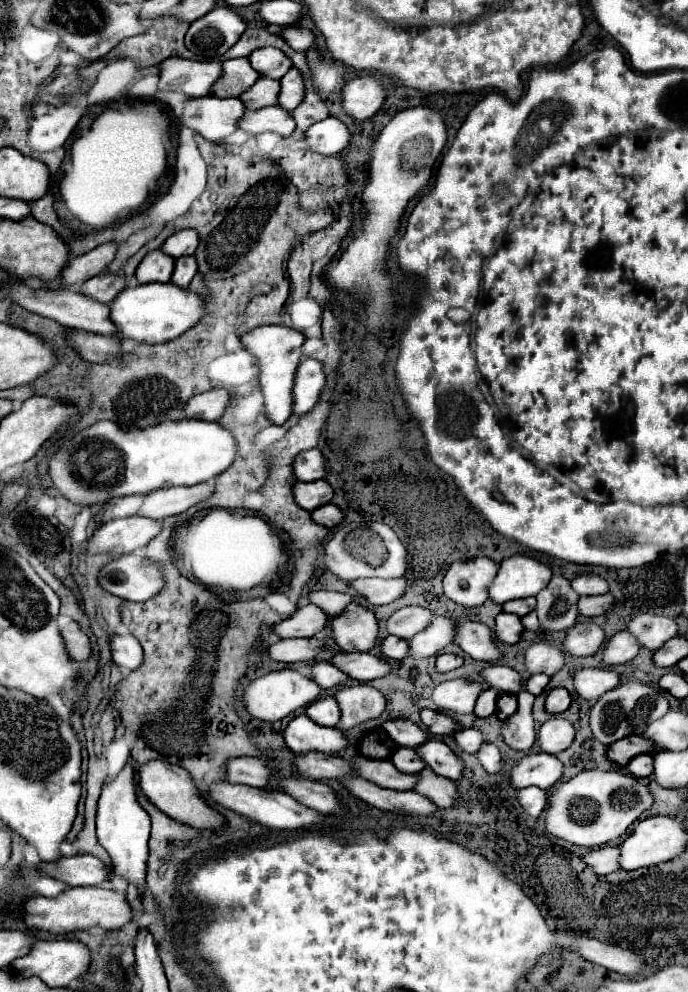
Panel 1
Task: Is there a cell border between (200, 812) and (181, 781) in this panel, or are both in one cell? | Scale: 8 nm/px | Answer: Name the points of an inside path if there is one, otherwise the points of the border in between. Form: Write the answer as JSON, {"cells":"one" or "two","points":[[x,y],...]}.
{"cells":"one","points":[[185,799]]}

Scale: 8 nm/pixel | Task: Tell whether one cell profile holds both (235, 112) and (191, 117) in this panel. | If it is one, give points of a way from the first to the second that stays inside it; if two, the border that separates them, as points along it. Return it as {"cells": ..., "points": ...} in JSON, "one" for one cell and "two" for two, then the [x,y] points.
{"cells":"one","points":[[212,121]]}

